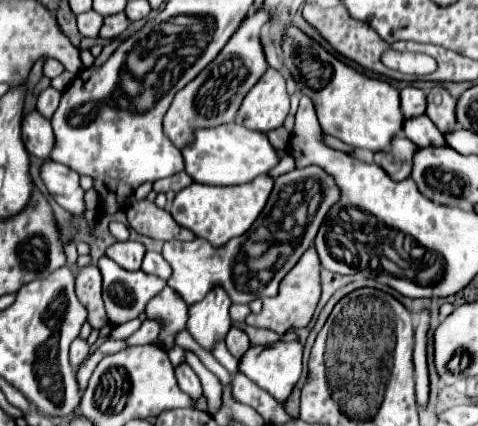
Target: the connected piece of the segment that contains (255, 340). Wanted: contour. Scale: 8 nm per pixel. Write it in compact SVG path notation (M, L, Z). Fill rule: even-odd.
M244 323L244 327L246 327L246 335L250 337L252 347L256 347L256 345L264 345L264 347L268 347L268 345L272 345L272 343L276 343L276 341L280 339L280 335L274 335L274 331L254 329L254 327L250 327L250 325L246 325L246 323Z

